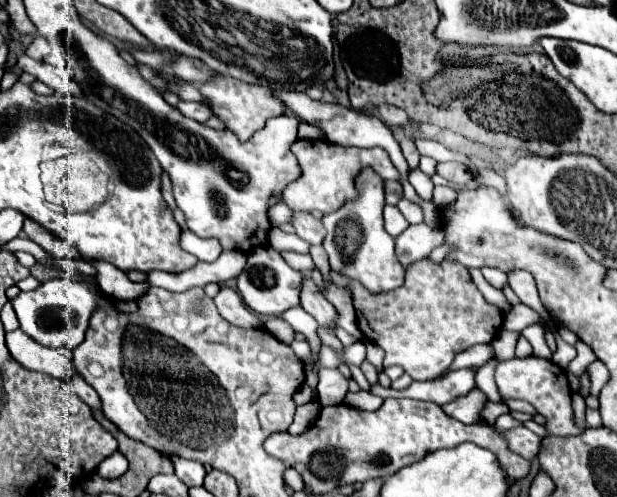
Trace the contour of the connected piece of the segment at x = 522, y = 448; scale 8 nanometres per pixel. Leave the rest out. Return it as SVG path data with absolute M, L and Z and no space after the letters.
M523 425L509 429L509 431L497 431L497 433L507 441L509 451L521 455L523 459L531 461L541 451L541 437L535 435L533 431L525 429Z

